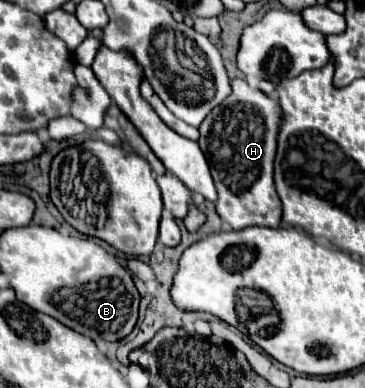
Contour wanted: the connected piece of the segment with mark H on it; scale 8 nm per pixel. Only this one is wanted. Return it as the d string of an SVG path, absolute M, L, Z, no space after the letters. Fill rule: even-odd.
M232 79L232 95L222 101L222 105L214 107L200 125L198 145L210 165L210 173L218 189L216 211L220 219L232 225L232 229L280 225L282 207L272 181L280 117L282 111L276 99L252 89L242 79Z

